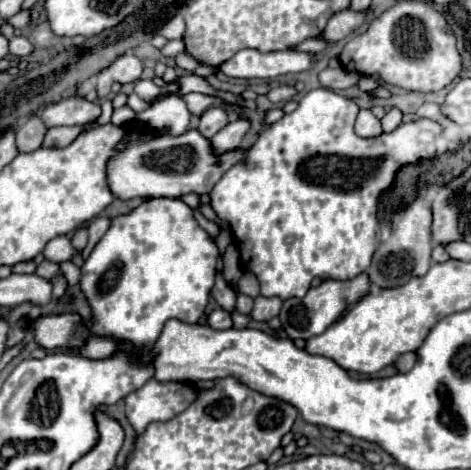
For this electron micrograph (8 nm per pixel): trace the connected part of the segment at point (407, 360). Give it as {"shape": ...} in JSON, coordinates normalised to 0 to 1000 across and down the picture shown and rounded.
{"shape":[[[879,749],[854,753],[854,757],[837,770],[837,779],[841,779],[841,787],[845,787],[845,791],[866,791],[879,774],[883,774],[883,753],[879,753]]]}

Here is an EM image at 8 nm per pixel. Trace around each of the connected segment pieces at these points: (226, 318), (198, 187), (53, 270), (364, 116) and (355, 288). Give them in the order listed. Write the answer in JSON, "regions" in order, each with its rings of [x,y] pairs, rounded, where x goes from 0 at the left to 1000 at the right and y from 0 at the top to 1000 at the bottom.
{"regions":[[[[459,655],[459,660],[442,672],[442,694],[459,698],[459,702],[484,702],[484,698],[493,698],[488,664],[480,664],[480,660],[471,660],[471,655]]],[[[399,277],[374,294],[344,285],[331,294],[289,294],[289,285],[272,285],[272,294],[246,311],[246,328],[229,336],[225,387],[238,413],[255,426],[378,421],[403,409],[442,413],[467,374],[518,332],[518,319],[480,323],[467,336],[454,332],[442,294],[433,294],[420,277]]],[[[93,553],[89,562],[81,562],[81,570],[76,570],[76,587],[85,587],[85,591],[98,591],[98,596],[110,596],[119,583],[127,579],[127,566],[119,562],[119,557],[106,557],[106,553]]],[[[764,234],[756,251],[756,285],[764,294],[798,294],[811,285],[807,255],[786,234]]],[[[764,583],[752,596],[692,596],[684,600],[675,613],[658,613],[654,626],[645,634],[611,634],[599,647],[594,660],[594,685],[599,685],[599,702],[607,706],[607,715],[616,723],[641,719],[654,723],[671,711],[684,711],[696,694],[705,694],[705,685],[713,685],[713,677],[722,677],[722,668],[730,668],[735,655],[743,655],[756,638],[764,638],[773,626],[786,621],[786,596],[781,583]]]]}

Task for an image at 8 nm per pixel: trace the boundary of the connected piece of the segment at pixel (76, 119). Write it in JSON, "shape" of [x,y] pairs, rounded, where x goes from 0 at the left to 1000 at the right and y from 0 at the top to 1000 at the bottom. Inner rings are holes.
{"shape":[[[136,209],[93,226],[93,264],[110,268],[178,268],[212,247],[212,226],[174,209]]]}

